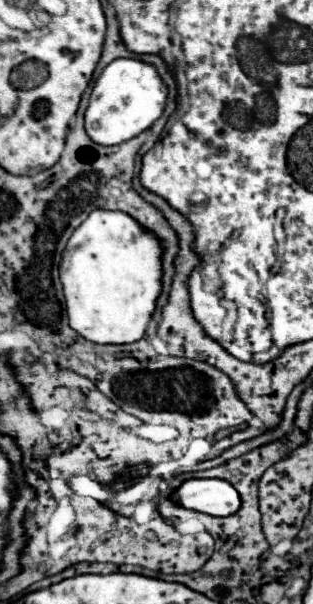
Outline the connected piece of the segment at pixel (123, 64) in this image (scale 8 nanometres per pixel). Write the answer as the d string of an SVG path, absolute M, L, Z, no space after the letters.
M115 59L95 81L89 107L85 111L85 131L99 145L117 145L129 141L141 131L149 129L161 117L165 101L167 87L153 65L137 59Z

